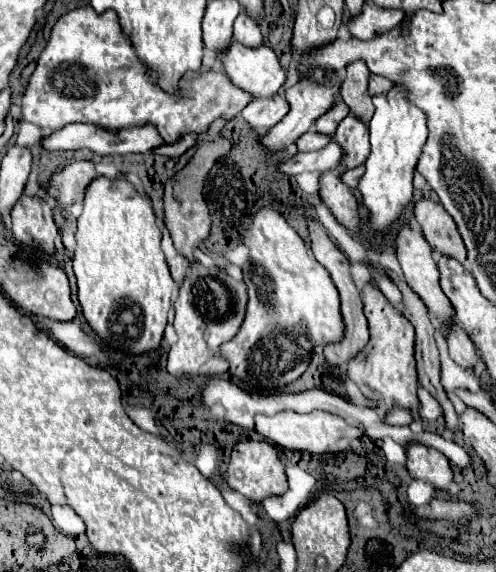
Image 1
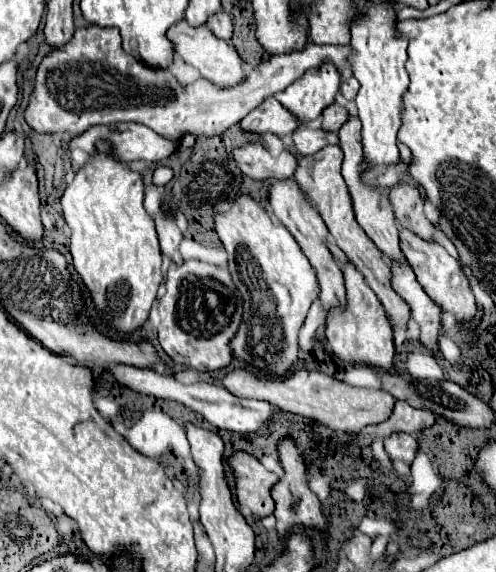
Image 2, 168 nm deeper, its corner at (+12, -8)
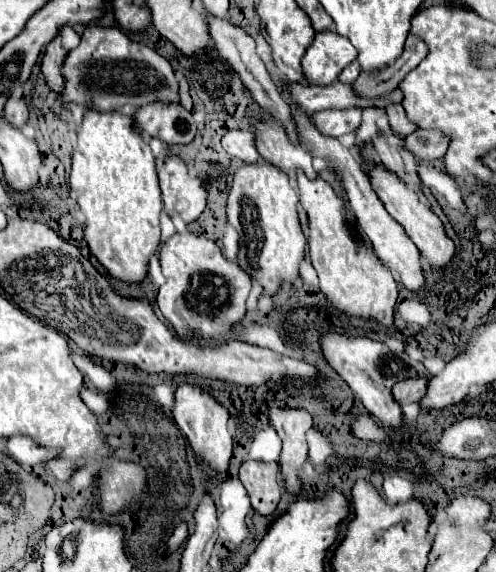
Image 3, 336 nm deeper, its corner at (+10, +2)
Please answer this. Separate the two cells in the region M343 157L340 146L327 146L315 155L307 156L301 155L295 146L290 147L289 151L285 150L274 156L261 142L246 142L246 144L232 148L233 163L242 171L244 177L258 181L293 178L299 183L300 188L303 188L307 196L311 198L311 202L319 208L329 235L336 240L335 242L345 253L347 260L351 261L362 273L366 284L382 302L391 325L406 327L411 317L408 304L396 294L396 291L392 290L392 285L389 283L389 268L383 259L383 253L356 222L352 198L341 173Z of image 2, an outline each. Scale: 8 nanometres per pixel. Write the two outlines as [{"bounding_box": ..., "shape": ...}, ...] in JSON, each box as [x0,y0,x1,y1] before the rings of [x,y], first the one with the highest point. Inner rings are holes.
[{"bounding_box":[232,142,297,181],"shape":[[[246,142],[232,148],[233,163],[243,176],[266,181],[293,178],[297,159],[289,151],[274,156],[261,142]]]},{"bounding_box":[289,146,411,327],"shape":[[[295,146],[290,147],[289,152],[297,159],[293,179],[299,183],[300,188],[307,192],[311,202],[319,208],[329,235],[336,240],[335,242],[345,253],[347,260],[351,261],[356,269],[362,273],[366,284],[376,293],[390,318],[391,325],[406,327],[411,317],[408,304],[396,294],[396,291],[392,290],[392,285],[389,283],[389,268],[383,259],[383,253],[356,222],[352,198],[341,173],[344,154],[340,150],[340,146],[327,146],[315,155],[307,156],[301,155]]]}]

